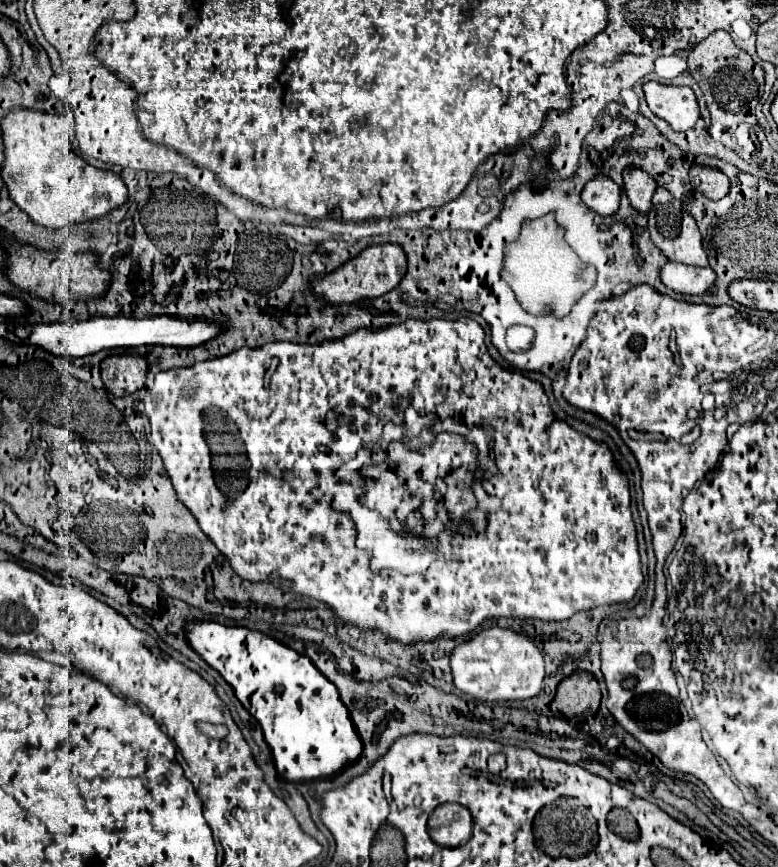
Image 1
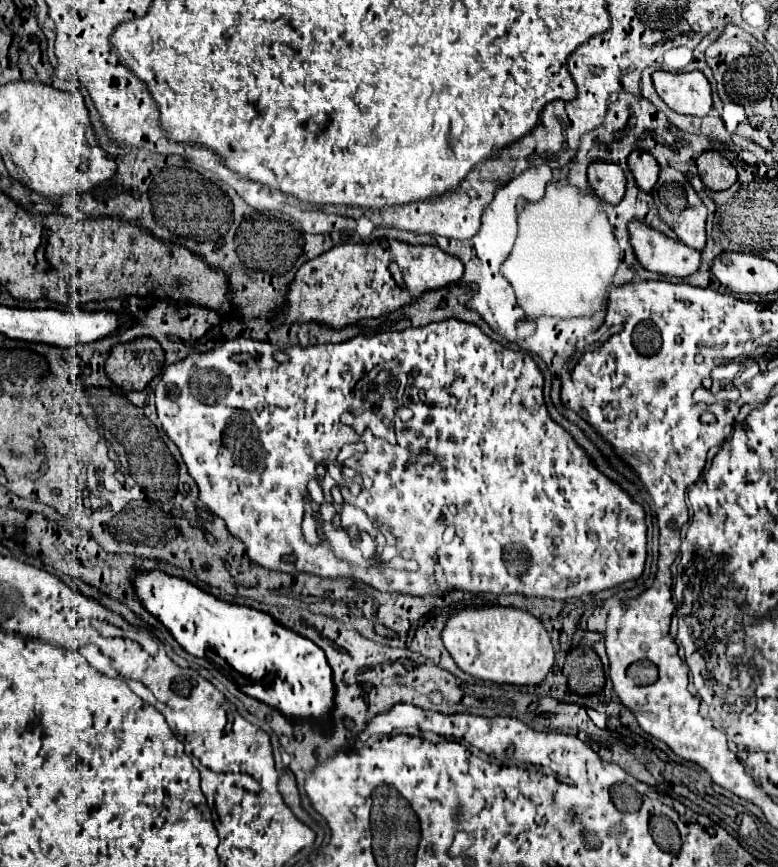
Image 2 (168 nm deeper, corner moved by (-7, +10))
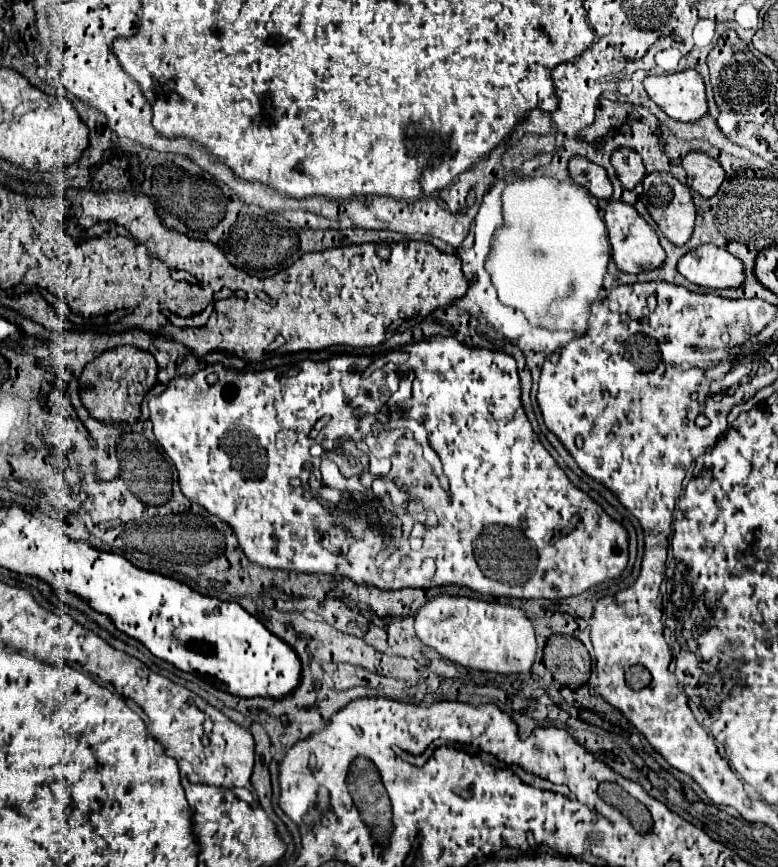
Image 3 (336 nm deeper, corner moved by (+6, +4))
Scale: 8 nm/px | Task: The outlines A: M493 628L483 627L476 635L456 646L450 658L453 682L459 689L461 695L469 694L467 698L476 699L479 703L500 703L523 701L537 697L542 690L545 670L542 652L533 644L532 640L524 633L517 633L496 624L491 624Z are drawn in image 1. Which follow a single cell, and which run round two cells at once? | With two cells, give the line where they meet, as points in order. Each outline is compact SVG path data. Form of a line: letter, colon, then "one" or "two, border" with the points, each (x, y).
A: one

